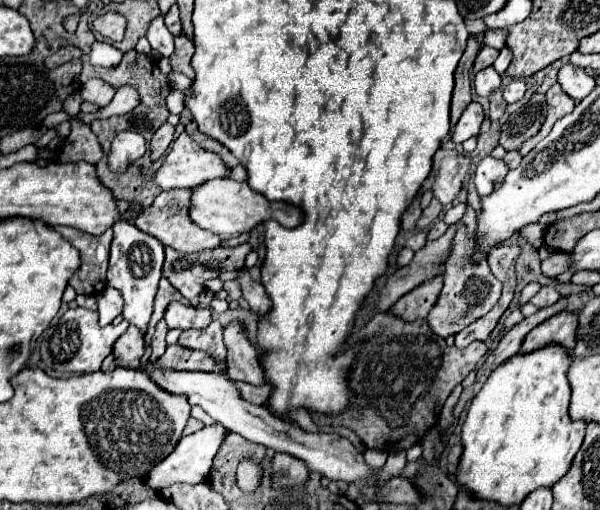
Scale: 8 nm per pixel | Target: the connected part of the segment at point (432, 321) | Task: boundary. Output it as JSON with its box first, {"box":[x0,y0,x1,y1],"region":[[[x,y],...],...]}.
{"box":[427,232,501,338],"region":[[[457,232],[453,240],[453,256],[447,260],[447,270],[443,274],[443,290],[439,294],[439,300],[427,314],[427,324],[431,332],[437,336],[449,338],[461,332],[467,324],[475,322],[477,318],[485,316],[499,300],[501,296],[501,282],[491,274],[487,262],[481,264],[471,264],[467,256],[463,256],[463,246],[465,246],[465,234]]]}

